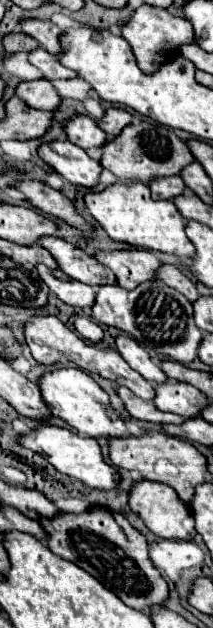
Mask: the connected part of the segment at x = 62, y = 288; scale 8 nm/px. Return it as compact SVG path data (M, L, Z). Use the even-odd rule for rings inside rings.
M38 265L38 273L40 273L42 281L46 281L50 291L56 293L56 297L60 301L64 301L66 305L80 307L80 309L94 305L94 289L90 285L84 285L84 283L74 281L74 279L66 279L66 281L58 279L54 275L54 271L44 267L44 265Z

